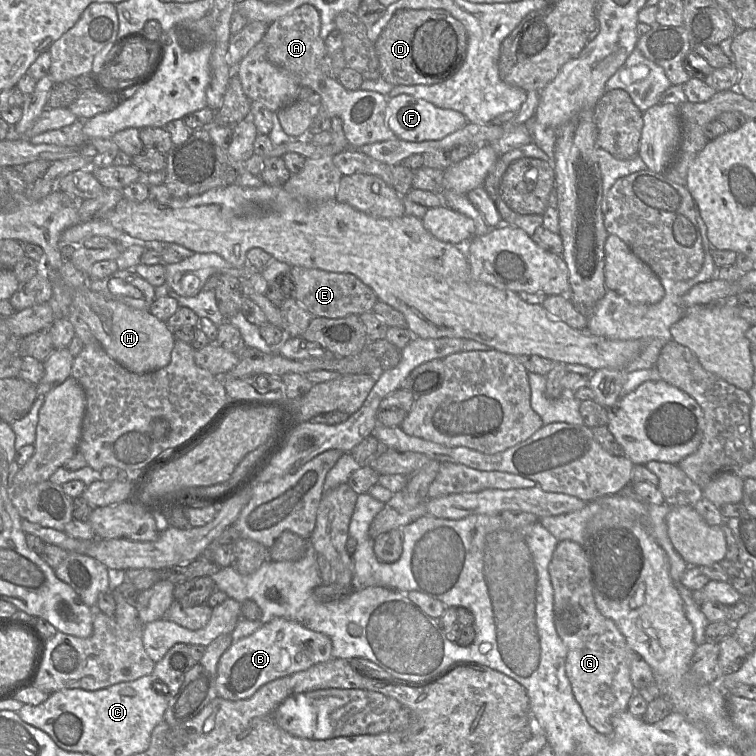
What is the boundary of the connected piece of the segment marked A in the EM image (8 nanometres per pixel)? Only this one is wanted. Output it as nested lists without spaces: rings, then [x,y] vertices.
[[[303,4],[275,20],[269,24],[262,39],[267,47],[269,61],[292,75],[300,86],[308,86],[320,95],[324,118],[336,116],[342,120],[350,148],[358,149],[367,144],[397,138],[387,123],[387,96],[375,91],[348,90],[338,80],[323,73],[326,46],[320,36],[320,28],[320,14],[310,4]]]

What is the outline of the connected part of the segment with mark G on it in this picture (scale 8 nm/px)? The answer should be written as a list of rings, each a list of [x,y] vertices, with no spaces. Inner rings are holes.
[[[571,540],[559,541],[549,563],[548,571],[553,587],[554,625],[557,634],[567,648],[565,671],[574,697],[581,706],[589,724],[597,732],[611,736],[614,731],[612,718],[617,713],[627,710],[630,699],[636,693],[630,679],[633,650],[616,624],[604,617],[596,607],[589,560],[579,544]]]

